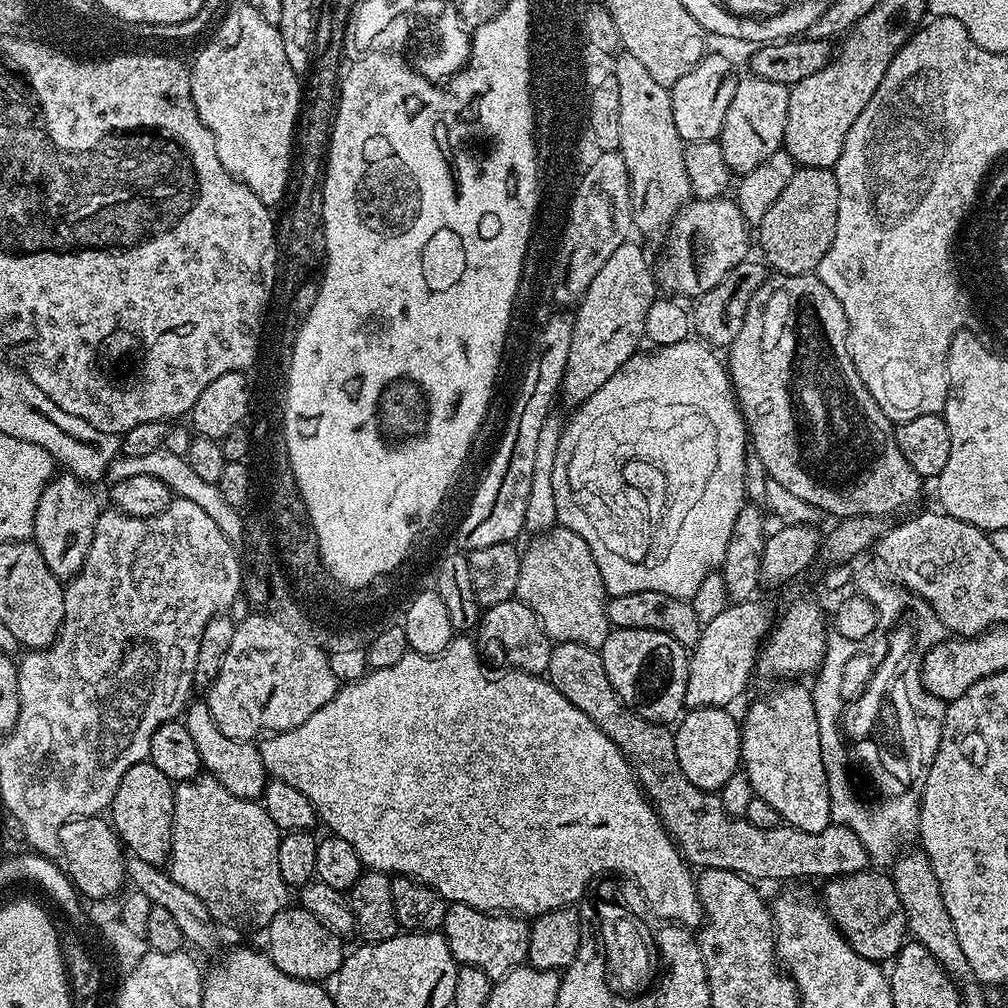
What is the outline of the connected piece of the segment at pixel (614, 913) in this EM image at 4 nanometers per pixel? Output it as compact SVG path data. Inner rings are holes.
M604 902L597 912L598 942L604 953L604 963L607 966L607 982L617 996L643 995L655 981L659 967L659 951L656 947L653 929L630 909L616 903Z

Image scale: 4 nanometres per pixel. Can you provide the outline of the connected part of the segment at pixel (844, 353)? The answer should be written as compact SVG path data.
M772 274L761 284L760 289L750 298L750 306L746 310L746 318L742 322L742 330L738 330L738 338L734 338L731 348L726 352L726 367L728 378L732 382L732 390L736 394L736 403L740 406L740 412L744 415L744 426L750 447L758 452L759 458L768 471L768 477L774 478L784 489L790 490L795 497L802 498L811 506L818 507L832 518L847 518L849 516L879 516L888 518L891 512L912 504L920 496L920 484L922 477L910 462L906 462L906 454L898 450L896 441L896 428L894 421L880 409L878 402L870 394L870 390L858 378L856 363L850 358L848 341L850 339L850 319L846 311L846 305L838 302L834 294L820 280L819 275L806 276L782 276Z

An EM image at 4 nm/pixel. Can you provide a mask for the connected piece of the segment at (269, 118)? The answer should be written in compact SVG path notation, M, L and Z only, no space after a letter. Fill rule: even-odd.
M240 2L237 8L229 10L212 41L197 54L196 61L191 61L190 71L196 113L214 138L222 166L235 180L241 180L247 188L254 190L263 204L279 205L284 200L280 189L284 185L285 169L291 166L288 163L288 139L296 111L302 103L302 80L286 59L279 27L266 22L266 18L247 2Z

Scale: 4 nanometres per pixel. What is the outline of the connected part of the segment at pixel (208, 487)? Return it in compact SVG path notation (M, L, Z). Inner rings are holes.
M163 447L154 450L154 454L142 454L142 458L120 454L109 464L106 476L109 481L115 482L122 478L131 478L134 474L150 474L154 478L162 478L162 482L166 482L173 497L189 500L195 502L197 506L202 506L202 510L206 510L206 514L210 514L210 518L214 518L218 530L222 530L222 534L226 534L228 540L240 542L245 539L246 520L244 516L240 517L241 509L224 497L219 484L204 481L192 469L187 458L178 454L170 454L170 450Z

